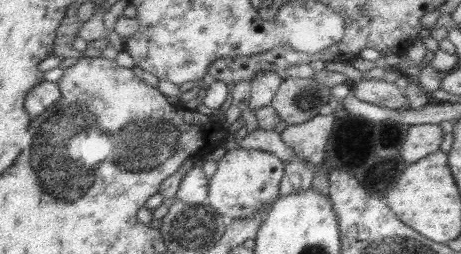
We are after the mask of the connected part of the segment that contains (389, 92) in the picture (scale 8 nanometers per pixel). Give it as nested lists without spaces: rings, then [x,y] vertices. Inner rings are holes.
[[[362,79],[351,87],[352,93],[363,102],[390,109],[403,109],[407,106],[408,98],[401,94],[394,82]]]

